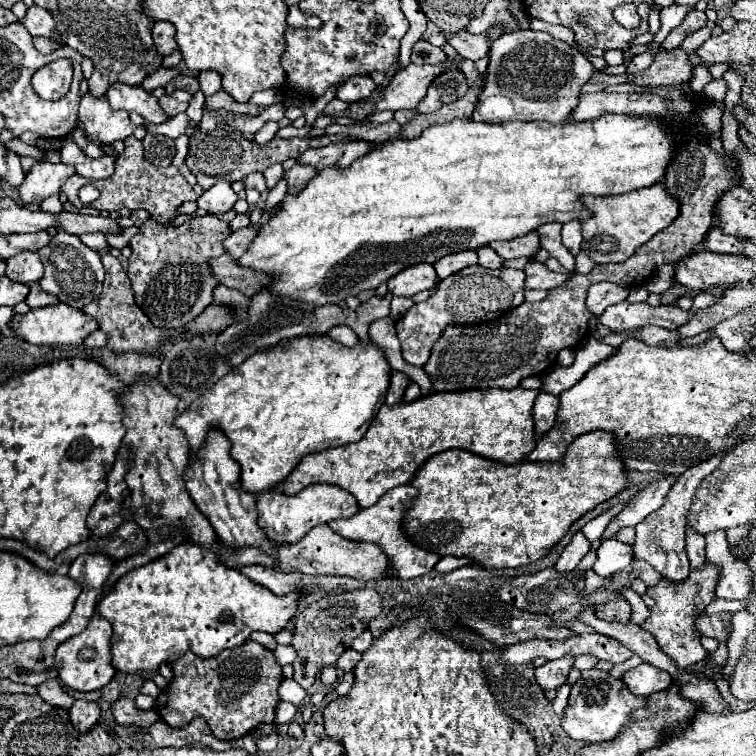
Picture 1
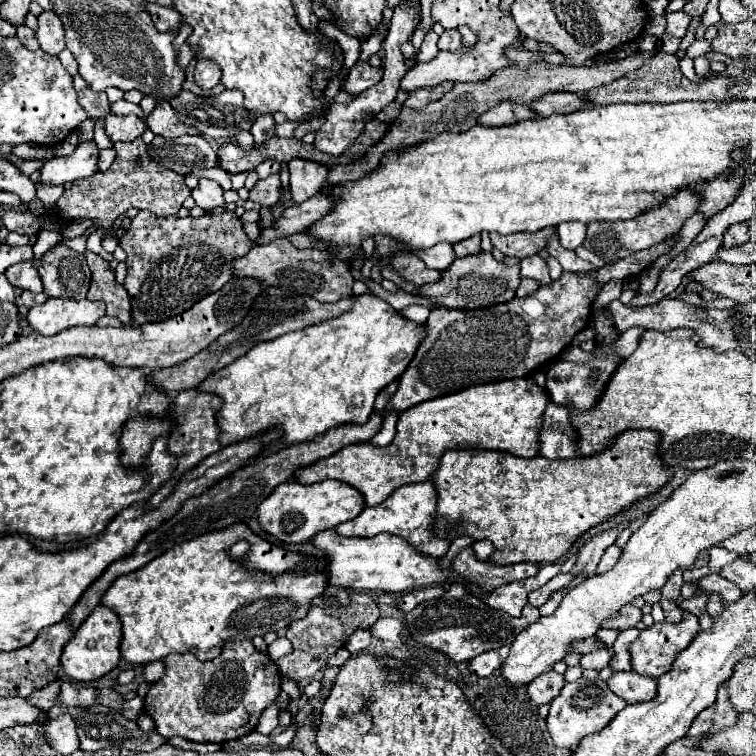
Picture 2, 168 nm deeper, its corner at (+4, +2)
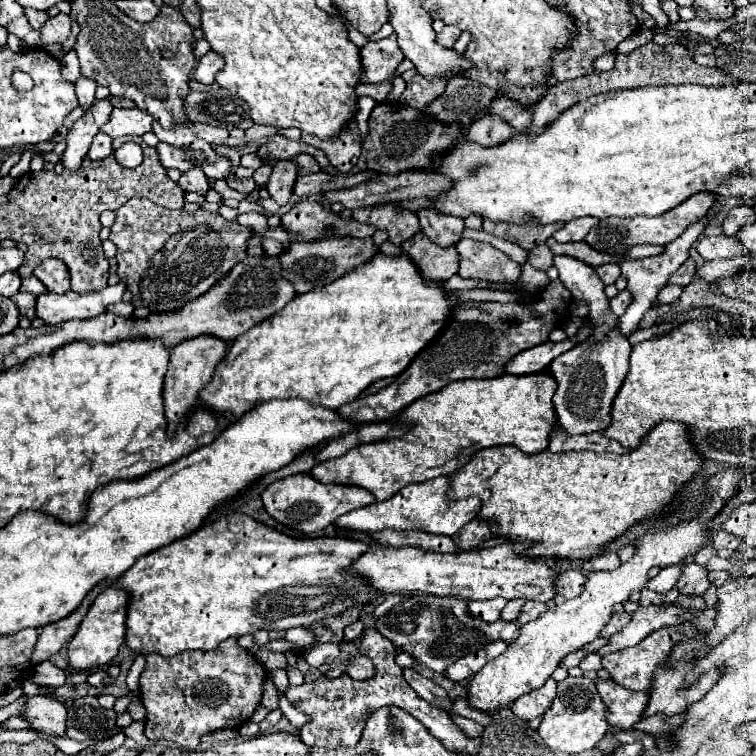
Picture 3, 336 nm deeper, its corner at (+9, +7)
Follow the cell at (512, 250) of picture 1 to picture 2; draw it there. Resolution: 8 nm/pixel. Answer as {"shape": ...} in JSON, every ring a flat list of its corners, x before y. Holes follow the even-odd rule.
{"shape":[[542,229,536,233,512,233,512,235,496,235,492,233,492,245,496,249,500,249,504,255,510,257,518,257,518,259,526,259,530,255,536,255,540,249,546,247,548,237,554,233,556,229]]}

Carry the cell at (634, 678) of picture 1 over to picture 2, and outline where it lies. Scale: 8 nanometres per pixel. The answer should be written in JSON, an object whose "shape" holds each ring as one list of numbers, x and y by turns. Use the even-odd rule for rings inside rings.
{"shape":[[618,671,608,679,608,687,628,703,648,701,656,695,656,679,638,675,636,671]]}

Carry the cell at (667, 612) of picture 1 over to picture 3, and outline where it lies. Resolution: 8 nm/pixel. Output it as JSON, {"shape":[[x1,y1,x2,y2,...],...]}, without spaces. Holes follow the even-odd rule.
{"shape":[[691,624,661,628,657,632,651,632,651,636,641,640,637,646,603,656,603,668,609,672,609,678,615,680,615,684,637,690,637,692,647,692,651,690,651,676,655,676,655,668,659,668,659,664,663,664,663,660,671,656,671,648,679,644,679,640,687,640,687,636,695,636,695,632,697,630]]}

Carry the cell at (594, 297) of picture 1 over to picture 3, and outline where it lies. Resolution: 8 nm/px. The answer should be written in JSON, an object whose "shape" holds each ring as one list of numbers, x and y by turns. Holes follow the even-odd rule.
{"shape":[[605,264,605,266,599,266,595,270,597,270,597,276,601,278,603,284,615,284,615,280,621,276,619,264]]}

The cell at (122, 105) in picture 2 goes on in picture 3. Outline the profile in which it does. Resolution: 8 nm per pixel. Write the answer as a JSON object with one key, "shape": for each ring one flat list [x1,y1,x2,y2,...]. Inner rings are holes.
{"shape":[[79,76,77,82,75,82,75,90,77,90,77,98,79,98,79,104,83,110,89,110,93,100,95,100,95,88,97,88,97,82,93,80,87,80,85,76]]}

